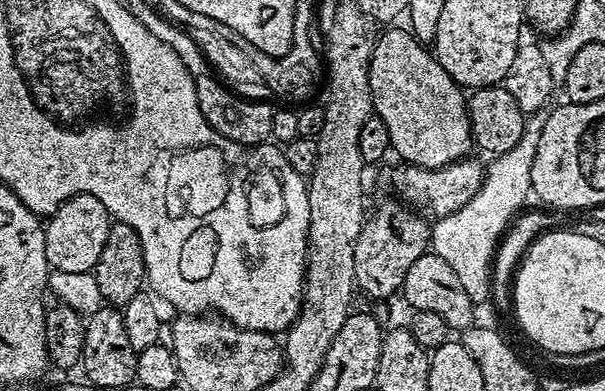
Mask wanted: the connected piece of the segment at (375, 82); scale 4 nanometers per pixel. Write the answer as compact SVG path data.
M390 27L387 33L379 32L377 34L374 50L372 51L372 59L370 60L370 103L373 112L380 119L384 119L384 124L388 127L388 135L390 136L390 148L396 154L399 153L401 160L408 165L418 165L420 168L444 168L448 164L452 164L454 161L459 161L465 158L472 149L472 138L470 136L470 116L466 110L468 104L467 94L464 92L462 86L456 84L455 81L450 78L448 71L444 71L444 67L440 67L438 58L434 56L433 52L423 42L419 41L409 28L402 27L402 29L394 29L398 27Z

